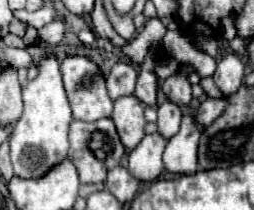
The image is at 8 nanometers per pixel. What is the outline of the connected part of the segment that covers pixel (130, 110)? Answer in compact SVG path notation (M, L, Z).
M123 96L115 100L115 110L113 110L113 122L117 126L117 132L121 136L121 142L125 150L133 150L141 138L145 136L145 118L143 118L143 104L139 98Z

